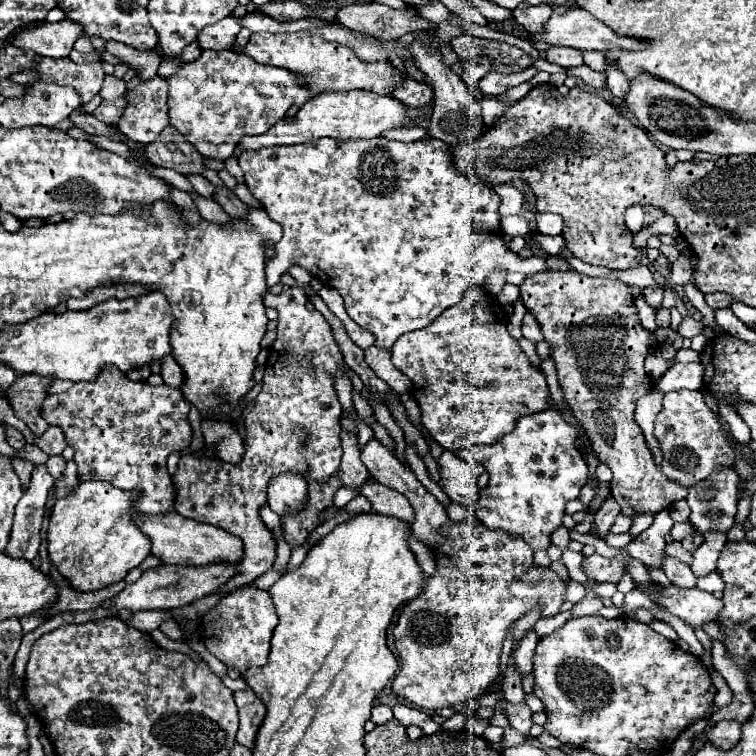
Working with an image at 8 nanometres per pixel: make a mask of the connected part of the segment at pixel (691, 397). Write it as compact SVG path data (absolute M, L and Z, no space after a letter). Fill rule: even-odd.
M675 390L663 396L663 410L657 414L655 420L655 436L661 442L663 452L663 466L661 472L685 486L691 488L691 484L697 484L699 480L705 480L719 468L735 466L735 456L745 456L753 460L753 450L747 444L739 444L735 438L731 438L717 416L709 410L709 406L703 400L701 390Z

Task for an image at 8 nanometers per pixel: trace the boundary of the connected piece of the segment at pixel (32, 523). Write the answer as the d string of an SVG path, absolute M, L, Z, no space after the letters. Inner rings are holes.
M45 464L35 466L31 484L15 508L11 540L5 554L25 560L33 560L37 556L41 544L41 526L43 526L47 492L53 484L55 480L49 476Z

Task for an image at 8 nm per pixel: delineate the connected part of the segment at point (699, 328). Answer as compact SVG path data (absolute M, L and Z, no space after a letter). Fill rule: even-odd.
M683 318L683 322L679 324L679 334L683 336L683 338L693 338L693 336L697 336L697 334L703 334L705 332L705 326L701 324L701 322L697 322L695 318Z

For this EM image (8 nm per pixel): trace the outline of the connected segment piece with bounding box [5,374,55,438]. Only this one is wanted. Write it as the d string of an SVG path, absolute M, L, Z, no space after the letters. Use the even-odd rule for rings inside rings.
M19 374L5 392L15 416L29 426L35 438L39 438L49 428L49 424L41 416L41 404L47 398L47 388L53 380L53 376Z

